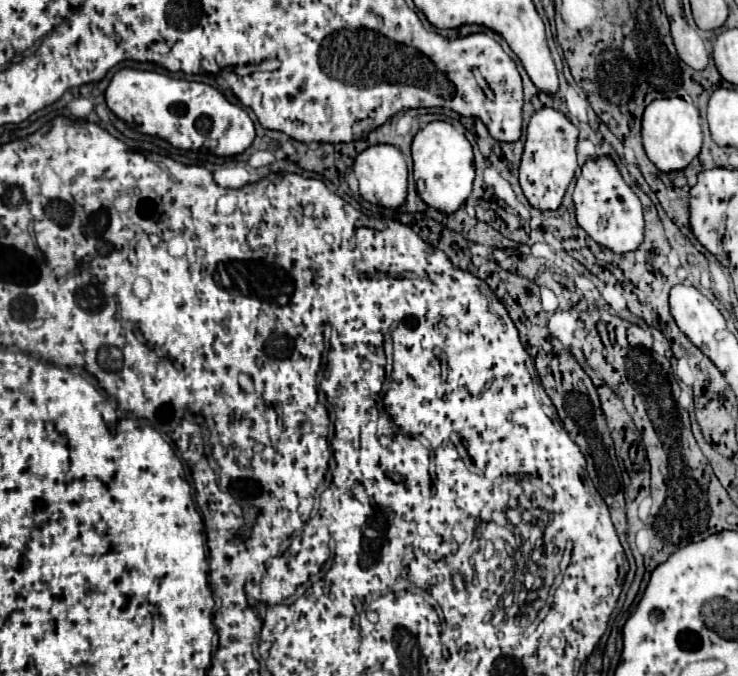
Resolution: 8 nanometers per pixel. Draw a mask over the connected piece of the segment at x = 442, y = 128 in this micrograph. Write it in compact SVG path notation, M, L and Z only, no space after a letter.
M429 122L423 130L417 132L413 138L413 176L417 182L421 180L423 186L419 186L419 198L443 212L453 214L472 192L473 178L475 178L475 166L473 166L473 150L465 134L457 132L447 122Z

